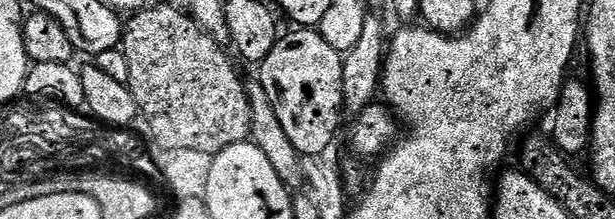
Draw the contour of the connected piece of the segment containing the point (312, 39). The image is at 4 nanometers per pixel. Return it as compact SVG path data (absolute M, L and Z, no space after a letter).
M291 28L275 41L273 52L258 63L257 80L285 128L293 148L300 156L326 155L335 133L339 130L339 117L345 114L341 68L343 55L339 54L319 35L315 28Z

